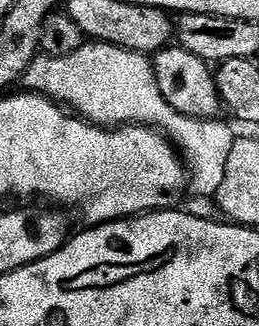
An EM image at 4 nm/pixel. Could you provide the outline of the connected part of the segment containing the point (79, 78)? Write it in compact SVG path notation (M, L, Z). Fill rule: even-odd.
M92 41L70 55L37 56L34 64L25 71L22 85L25 90L52 98L93 125L147 125L166 134L185 164L187 192L196 197L185 205L185 212L206 220L217 216L218 210L212 198L222 187L236 133L222 123L223 120L196 120L174 111L174 107L162 99L151 60L145 54Z

